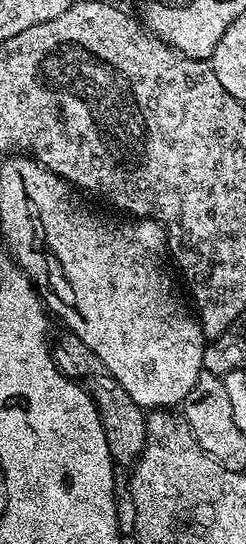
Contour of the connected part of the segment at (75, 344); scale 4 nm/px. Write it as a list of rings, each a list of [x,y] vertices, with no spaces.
[[[79,333],[64,334],[57,342],[55,339],[51,351],[55,369],[59,370],[63,377],[75,380],[83,386],[86,393],[92,398],[100,417],[102,432],[106,436],[106,448],[110,448],[113,463],[120,468],[131,467],[140,459],[140,454],[144,451],[145,407],[130,400],[128,394],[122,393],[118,383],[114,381],[111,374],[102,369],[98,356],[94,356],[94,352],[84,343],[84,339]]]

